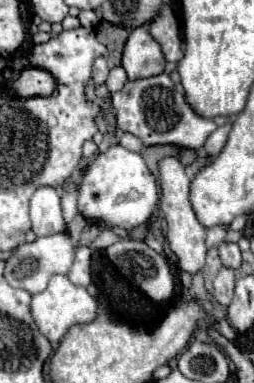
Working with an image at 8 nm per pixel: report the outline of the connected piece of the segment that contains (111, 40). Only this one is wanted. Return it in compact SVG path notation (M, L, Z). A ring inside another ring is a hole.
M101 21L101 23L95 27L95 31L97 31L97 39L99 39L103 45L107 45L107 51L109 51L109 55L107 55L109 67L113 69L113 67L121 65L123 45L125 45L129 33L127 33L123 27L115 27L115 25L105 23L105 21Z

